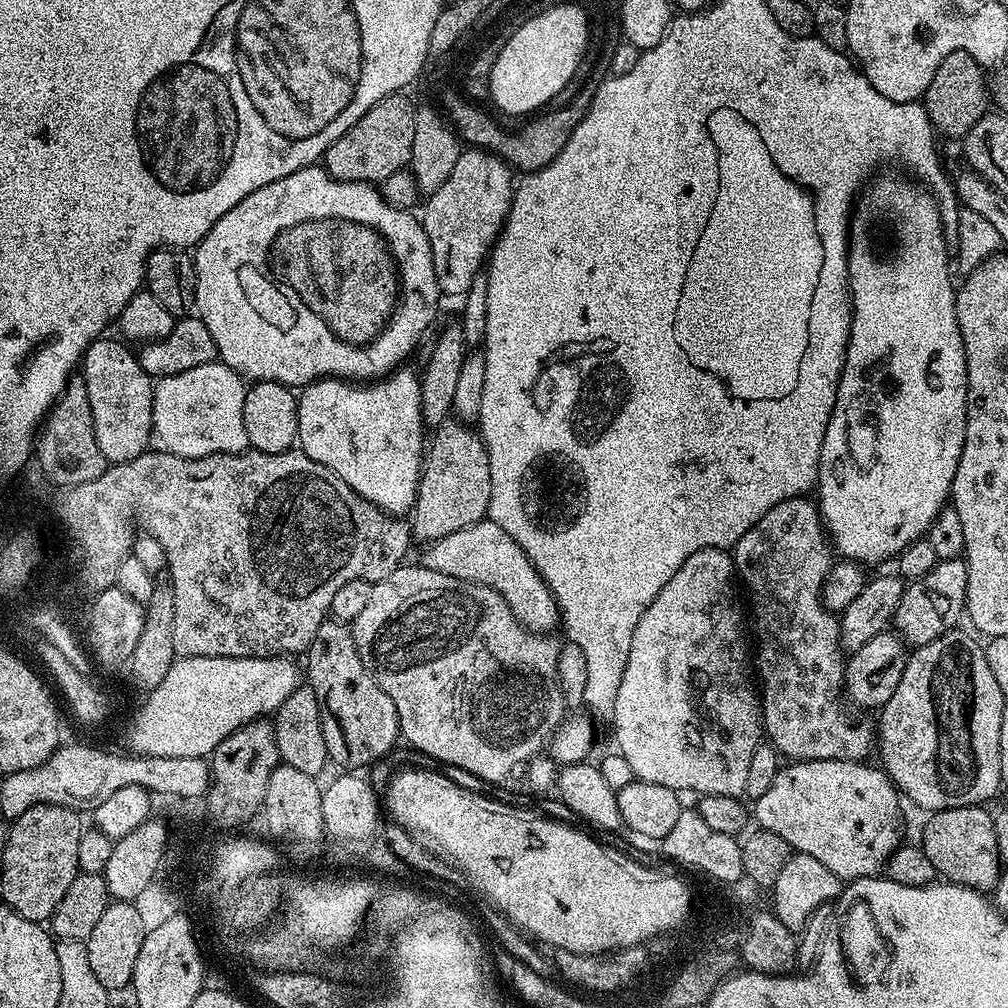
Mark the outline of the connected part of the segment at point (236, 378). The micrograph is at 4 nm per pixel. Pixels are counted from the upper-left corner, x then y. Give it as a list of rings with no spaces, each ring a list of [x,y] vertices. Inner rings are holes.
[[[222,362],[194,366],[182,374],[162,376],[152,390],[152,434],[165,452],[186,458],[217,456],[223,452],[243,452],[249,447],[242,406],[245,377]]]

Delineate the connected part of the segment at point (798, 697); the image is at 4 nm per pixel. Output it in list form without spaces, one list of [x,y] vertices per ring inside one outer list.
[[[795,496],[794,498],[790,498],[786,502],[778,502],[778,506],[774,506],[774,510],[766,510],[766,514],[762,514],[762,518],[758,518],[758,522],[754,526],[750,526],[750,530],[746,530],[746,534],[742,534],[742,538],[734,545],[734,563],[736,566],[736,575],[738,577],[739,583],[741,585],[744,584],[748,587],[748,596],[752,599],[752,612],[750,608],[750,616],[756,619],[756,640],[760,645],[755,645],[754,648],[754,664],[760,667],[760,676],[758,672],[758,688],[762,693],[762,728],[766,733],[767,739],[770,741],[773,748],[776,749],[777,753],[781,757],[787,758],[789,761],[795,762],[797,760],[859,760],[863,761],[865,758],[868,758],[868,755],[873,755],[874,745],[878,740],[878,732],[877,729],[872,729],[872,720],[868,716],[855,716],[852,712],[847,712],[846,709],[843,708],[842,705],[839,704],[838,701],[832,700],[832,688],[840,688],[843,689],[846,684],[846,652],[842,647],[840,642],[840,621],[838,619],[837,613],[828,611],[827,608],[824,607],[824,600],[820,596],[820,587],[824,584],[824,579],[828,577],[829,572],[832,571],[834,567],[834,559],[832,560],[832,556],[834,557],[833,549],[830,547],[829,537],[826,535],[826,525],[823,520],[820,519],[820,509],[817,507],[815,503],[812,504],[808,501],[808,498],[804,496]]]

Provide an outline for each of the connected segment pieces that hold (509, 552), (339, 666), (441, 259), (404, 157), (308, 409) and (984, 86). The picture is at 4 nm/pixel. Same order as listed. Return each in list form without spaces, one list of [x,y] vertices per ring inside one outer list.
[[[485,518],[474,526],[454,530],[454,534],[446,534],[446,538],[433,540],[423,551],[418,560],[419,567],[453,576],[468,584],[490,586],[490,590],[506,598],[506,606],[510,606],[520,625],[529,632],[548,634],[555,624],[557,627],[561,623],[556,599],[522,546],[518,546],[518,542],[514,542],[514,538],[510,538],[510,534],[506,534],[506,530],[492,520]]]
[[[333,618],[325,619],[314,634],[306,659],[306,680],[318,698],[322,738],[326,738],[329,757],[345,760],[352,770],[364,770],[360,768],[382,759],[401,739],[398,710],[362,662],[351,627]]]
[[[469,147],[461,151],[450,178],[423,201],[422,223],[430,242],[434,278],[445,297],[467,296],[476,276],[481,275],[493,245],[512,209],[513,169],[494,154]]]
[[[404,94],[383,96],[342,138],[333,142],[322,157],[324,171],[332,175],[334,180],[346,182],[362,182],[379,185],[380,181],[390,178],[390,174],[409,167],[414,146],[414,118],[417,105],[411,104]]]
[[[401,366],[383,382],[371,386],[357,386],[339,378],[321,378],[312,381],[301,392],[304,393],[299,393],[296,401],[299,451],[326,466],[326,470],[342,478],[346,486],[388,515],[400,518],[411,513],[416,507],[416,491],[420,485],[420,469],[426,451],[420,376],[412,373],[408,366]]]
[[[956,50],[942,59],[942,64],[938,66],[922,97],[932,127],[941,137],[963,138],[974,122],[981,120],[989,111],[990,84],[987,79],[984,81],[984,75],[985,69],[966,50]]]

